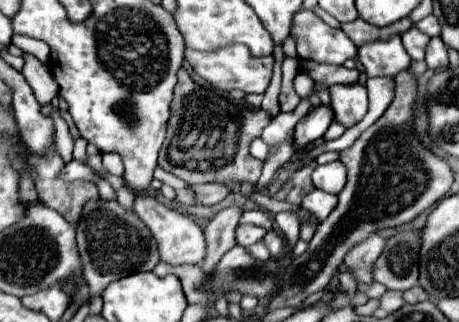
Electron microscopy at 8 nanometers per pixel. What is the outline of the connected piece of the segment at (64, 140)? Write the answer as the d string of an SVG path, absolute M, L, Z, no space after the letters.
M53 109L53 113L51 113L51 117L53 117L53 121L55 121L55 135L57 135L57 151L61 153L61 157L69 163L73 157L71 157L71 153L73 153L73 139L71 139L71 135L69 135L69 129L67 129L67 125L65 125L65 121L63 121L63 117L59 115L59 111L57 109Z

